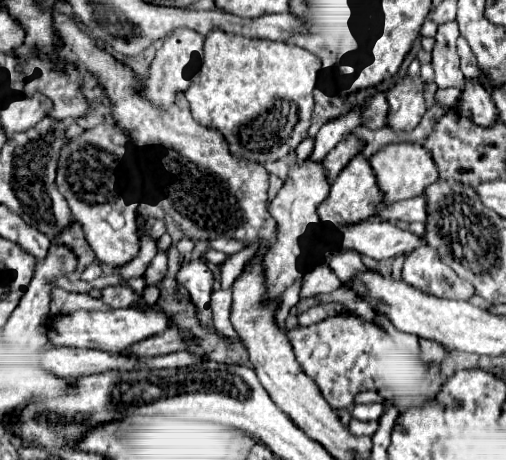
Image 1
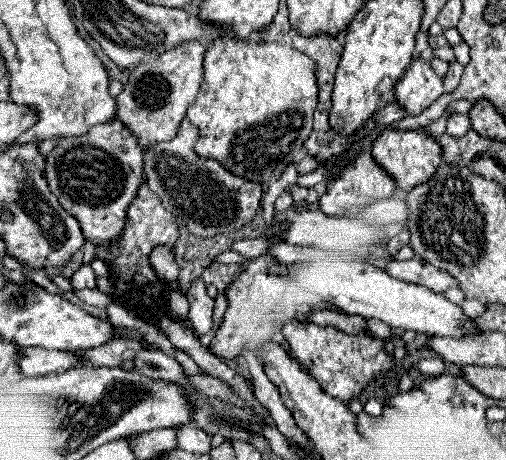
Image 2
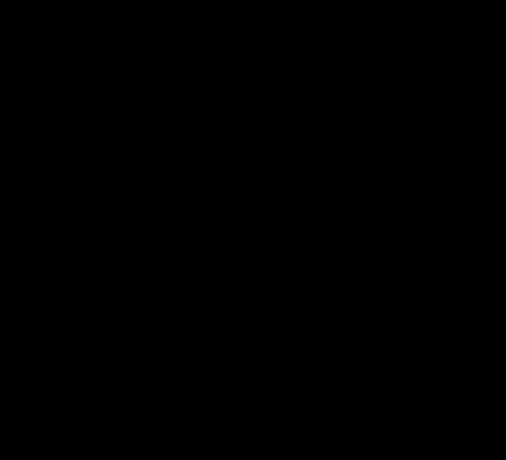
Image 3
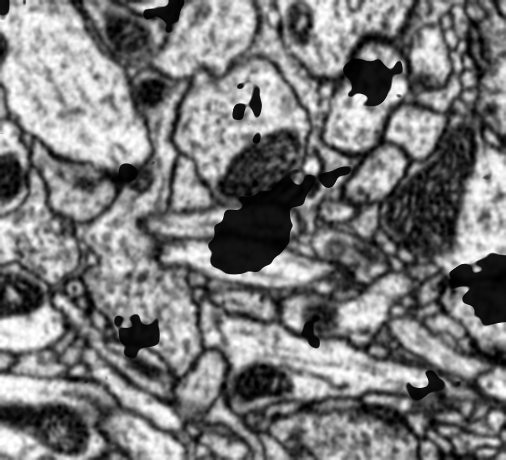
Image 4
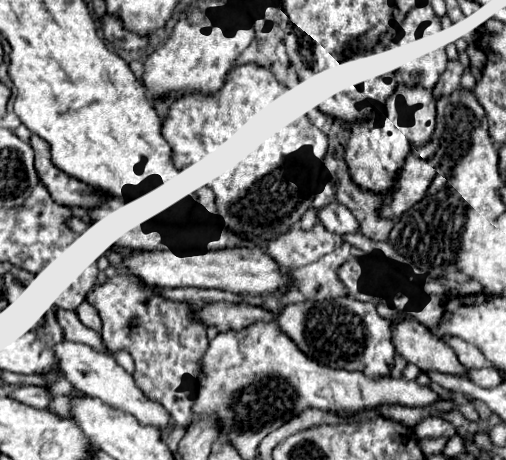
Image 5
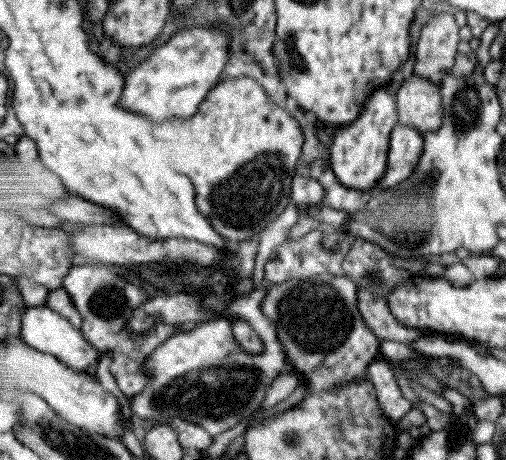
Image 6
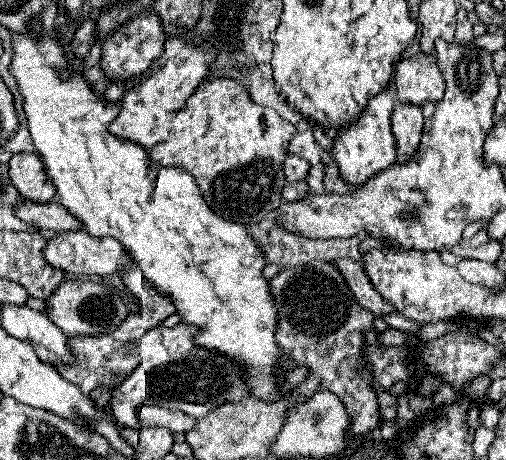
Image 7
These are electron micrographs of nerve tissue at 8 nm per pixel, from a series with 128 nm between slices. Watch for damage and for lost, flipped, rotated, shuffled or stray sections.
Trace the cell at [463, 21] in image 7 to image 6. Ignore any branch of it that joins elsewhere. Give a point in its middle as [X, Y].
[464, 66]

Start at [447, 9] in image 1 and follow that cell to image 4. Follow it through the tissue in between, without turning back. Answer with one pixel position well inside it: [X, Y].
[461, 21]

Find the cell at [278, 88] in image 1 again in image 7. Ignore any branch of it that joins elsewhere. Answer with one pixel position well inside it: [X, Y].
[235, 151]

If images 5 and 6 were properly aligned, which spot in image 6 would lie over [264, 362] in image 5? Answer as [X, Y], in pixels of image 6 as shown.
[248, 345]

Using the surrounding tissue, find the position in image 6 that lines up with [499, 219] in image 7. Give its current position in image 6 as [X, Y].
[499, 233]

